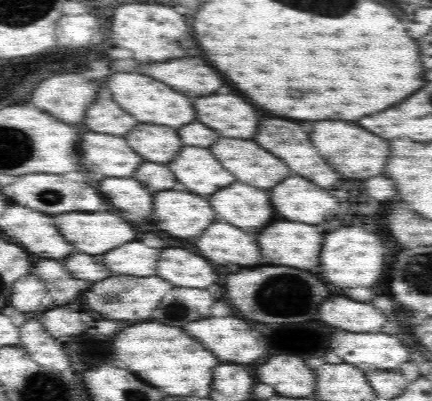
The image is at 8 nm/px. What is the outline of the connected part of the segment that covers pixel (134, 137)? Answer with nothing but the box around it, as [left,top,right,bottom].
[125,123,183,163]

